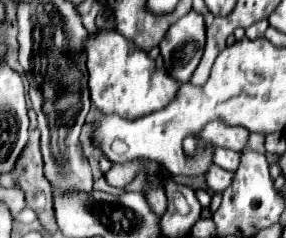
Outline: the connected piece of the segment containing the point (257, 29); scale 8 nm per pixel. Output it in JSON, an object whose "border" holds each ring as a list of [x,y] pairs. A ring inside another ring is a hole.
{"border":[[[262,19],[261,21],[257,21],[250,27],[245,30],[245,36],[251,40],[258,39],[259,37],[263,37],[265,31],[269,27],[268,19]]]}

